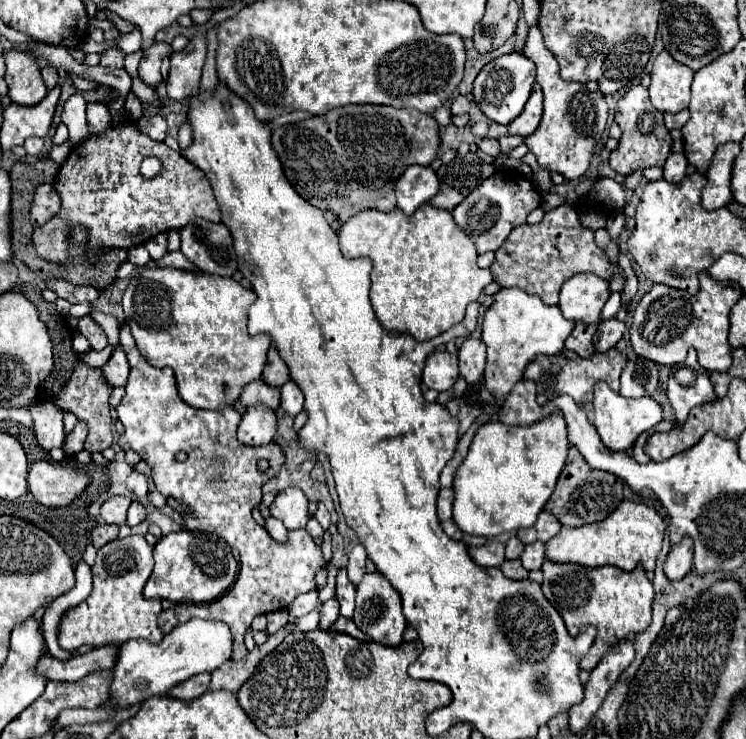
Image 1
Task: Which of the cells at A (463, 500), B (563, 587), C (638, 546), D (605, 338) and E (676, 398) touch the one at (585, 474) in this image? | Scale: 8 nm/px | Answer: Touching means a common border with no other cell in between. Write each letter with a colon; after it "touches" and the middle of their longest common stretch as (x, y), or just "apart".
A: touches (557, 477)
B: apart
C: touches (594, 522)
D: apart
E: apart

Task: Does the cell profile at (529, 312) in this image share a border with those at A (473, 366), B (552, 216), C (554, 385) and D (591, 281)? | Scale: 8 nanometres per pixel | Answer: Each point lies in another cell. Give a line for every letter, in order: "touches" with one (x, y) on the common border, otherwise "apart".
A: touches (486, 355)
B: touches (530, 294)
C: touches (538, 356)
D: touches (563, 315)

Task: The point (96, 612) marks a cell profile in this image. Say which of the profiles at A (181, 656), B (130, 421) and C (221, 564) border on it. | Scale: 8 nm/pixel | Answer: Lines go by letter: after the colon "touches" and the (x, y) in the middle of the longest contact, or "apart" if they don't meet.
A: touches (141, 639)
B: touches (157, 623)
C: touches (148, 578)

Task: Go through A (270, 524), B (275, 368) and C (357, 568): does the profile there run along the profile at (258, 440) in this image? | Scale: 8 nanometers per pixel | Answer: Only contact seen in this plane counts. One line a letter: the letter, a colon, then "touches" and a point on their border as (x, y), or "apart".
A: apart
B: apart
C: apart

